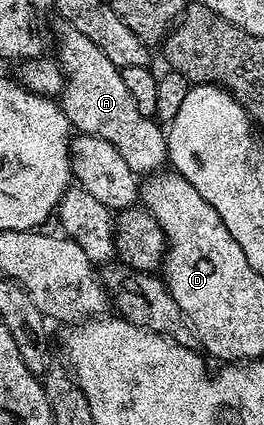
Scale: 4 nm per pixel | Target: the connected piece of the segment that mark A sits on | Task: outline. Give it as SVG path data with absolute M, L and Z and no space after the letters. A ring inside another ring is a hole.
M60 23L58 27L57 59L65 77L61 107L69 118L72 129L84 136L105 138L105 142L109 142L137 174L154 174L160 171L168 163L167 138L164 129L152 117L141 114L141 110L137 110L137 102L133 102L133 97L125 87L121 69L113 62L109 62L109 58L105 58L105 50L101 50L101 46L93 46L93 42L89 42L89 38L85 38L85 34L81 34L81 30L73 26Z

